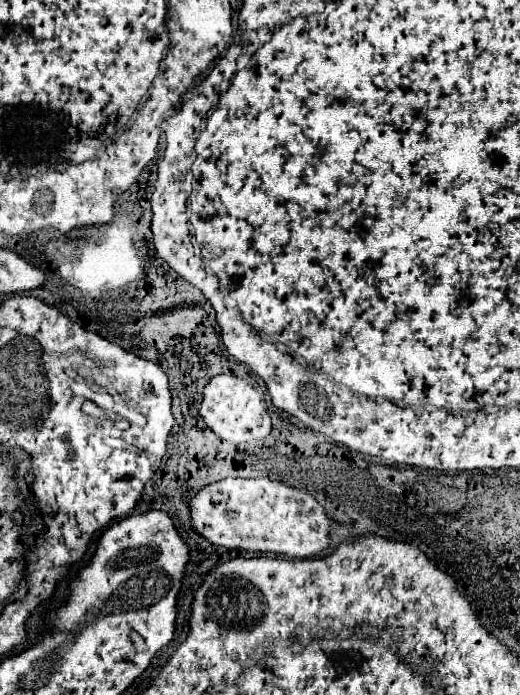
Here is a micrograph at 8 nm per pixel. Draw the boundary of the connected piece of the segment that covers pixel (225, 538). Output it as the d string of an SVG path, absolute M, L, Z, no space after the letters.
M227 477L205 485L191 499L189 511L193 531L217 547L273 553L291 559L315 557L329 547L331 521L323 507L309 493L301 493L269 477Z

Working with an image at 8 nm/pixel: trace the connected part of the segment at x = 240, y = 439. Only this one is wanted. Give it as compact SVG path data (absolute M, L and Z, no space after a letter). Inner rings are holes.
M221 373L211 377L211 381L203 389L203 401L199 407L199 417L205 421L205 425L221 439L231 443L247 443L247 441L259 441L265 439L271 433L271 419L265 409L263 399L259 393L243 379Z

